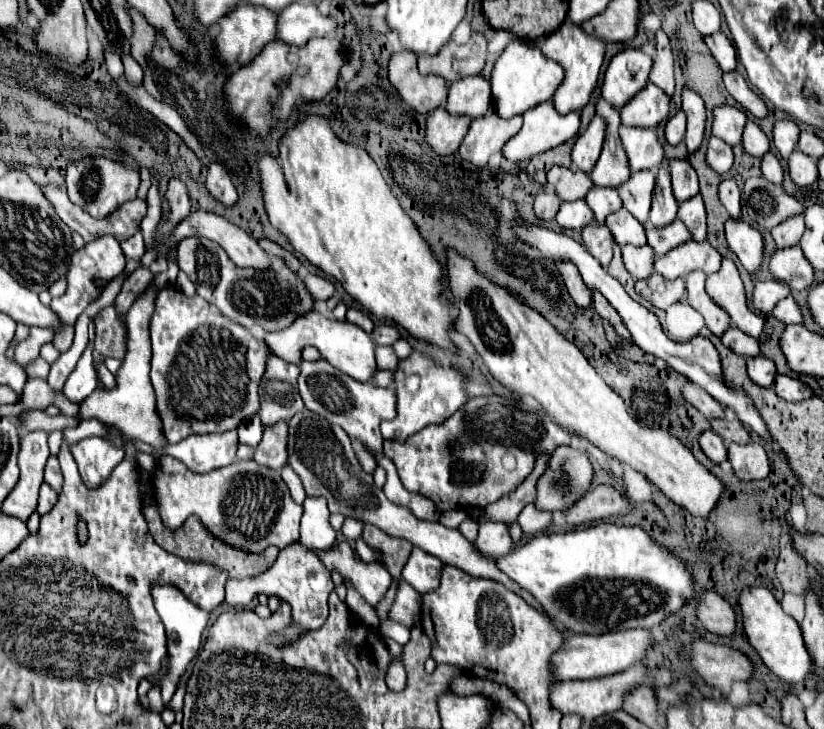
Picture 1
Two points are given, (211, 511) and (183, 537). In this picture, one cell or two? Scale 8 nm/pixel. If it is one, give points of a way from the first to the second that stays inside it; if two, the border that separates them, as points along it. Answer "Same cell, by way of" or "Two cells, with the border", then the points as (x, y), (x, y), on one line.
Two cells, with the border (161, 517), (162, 522), (168, 528), (178, 529), (190, 516), (197, 516), (214, 536), (248, 552), (259, 554), (270, 546), (279, 548)

